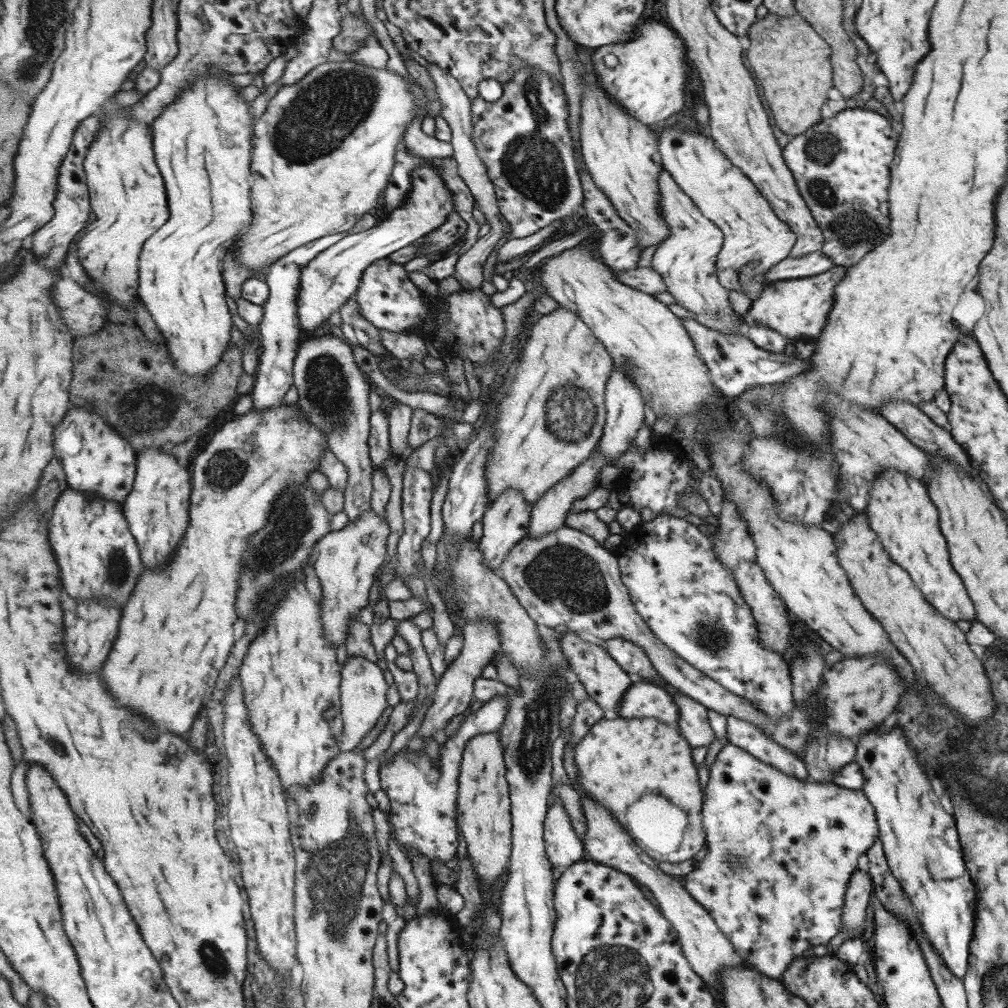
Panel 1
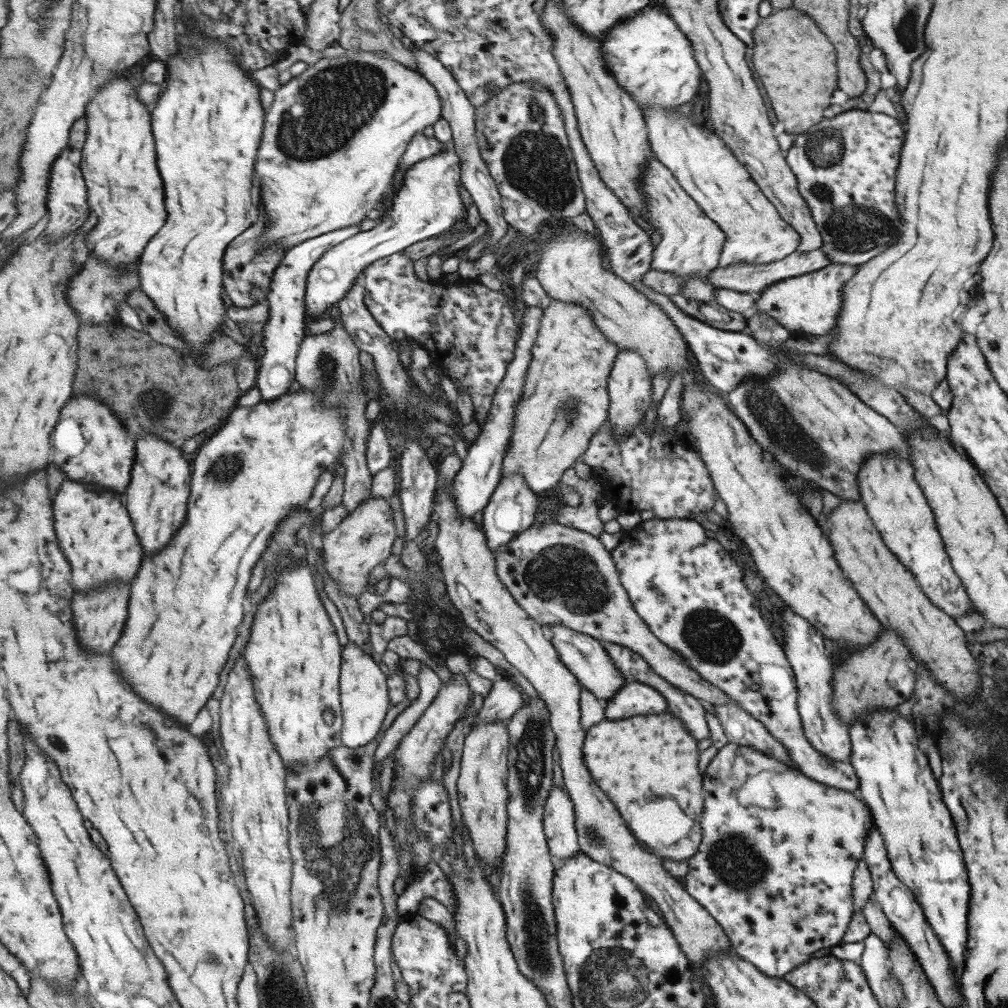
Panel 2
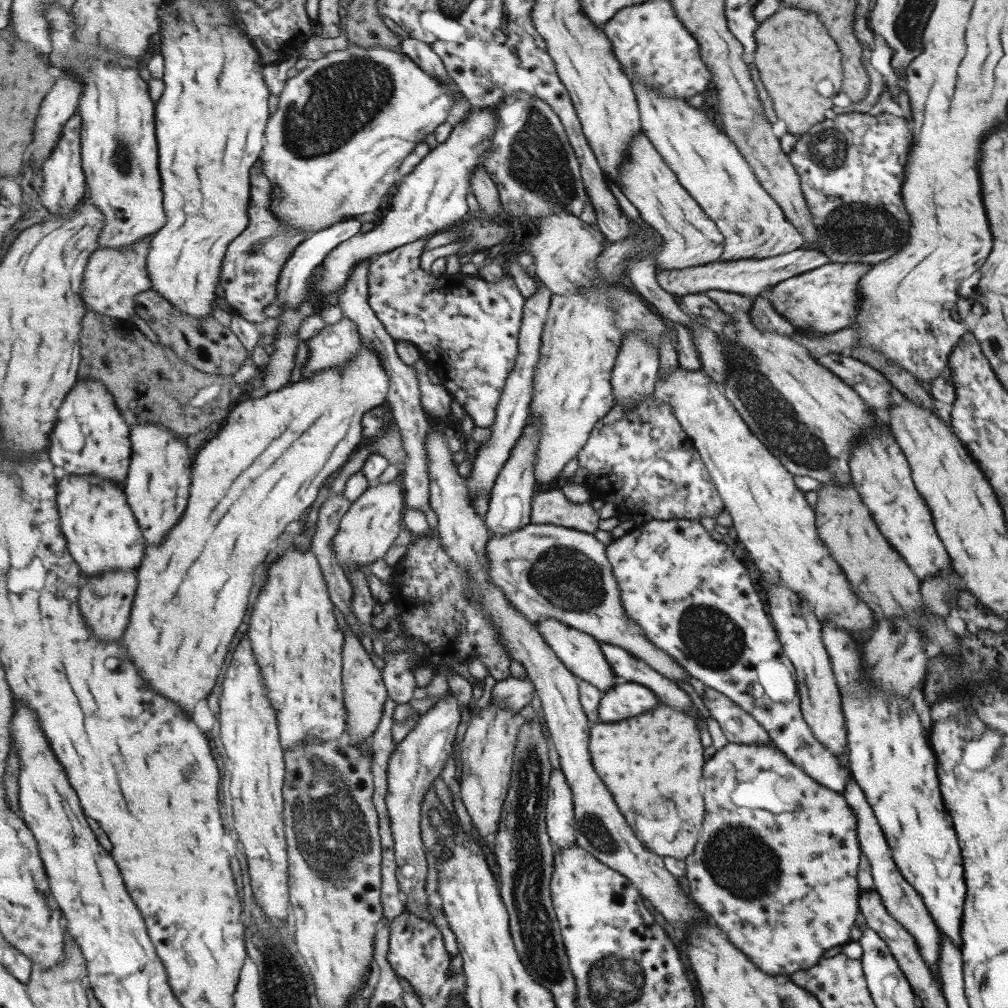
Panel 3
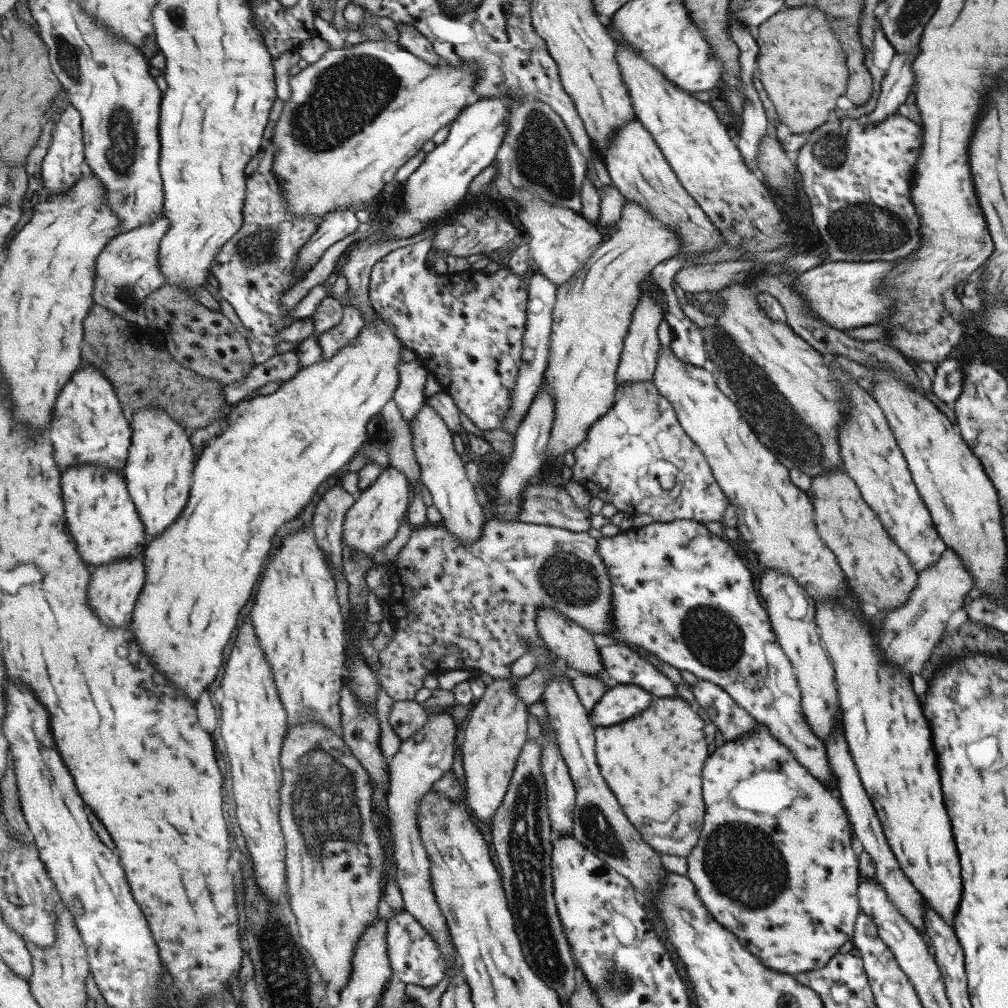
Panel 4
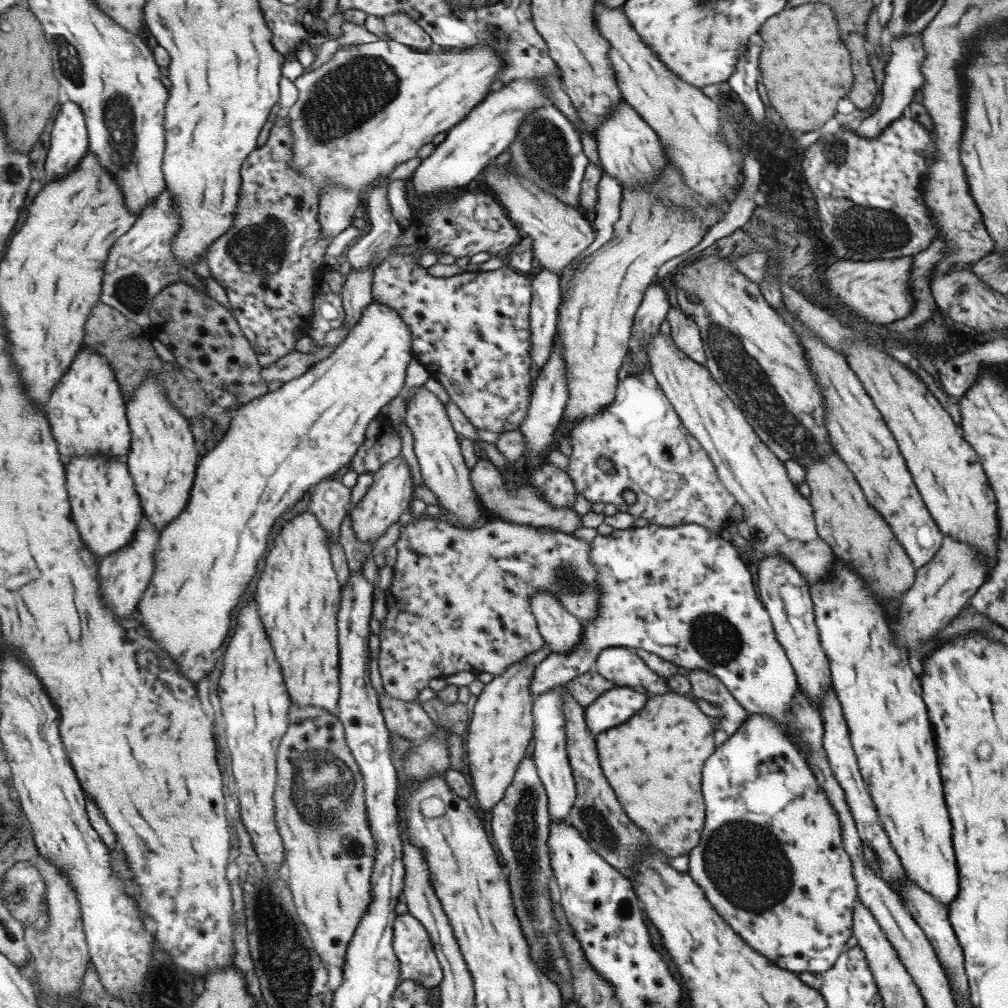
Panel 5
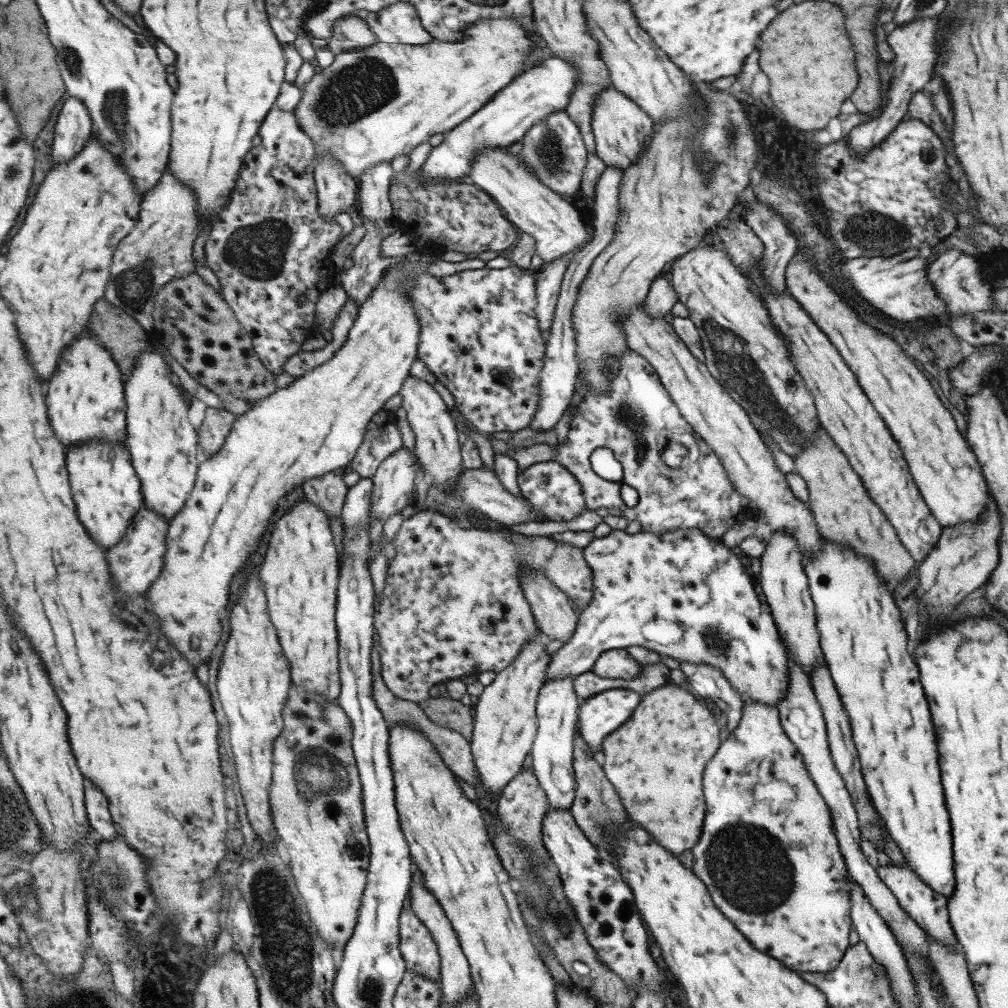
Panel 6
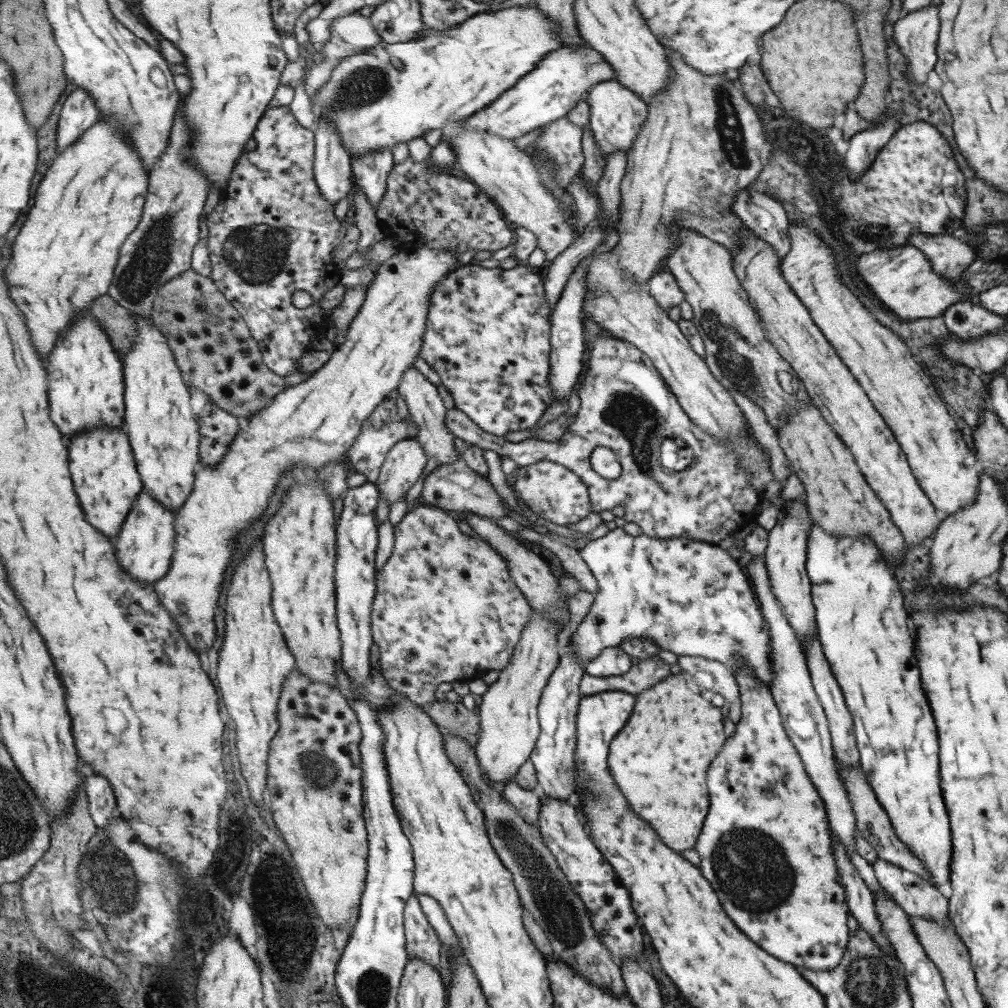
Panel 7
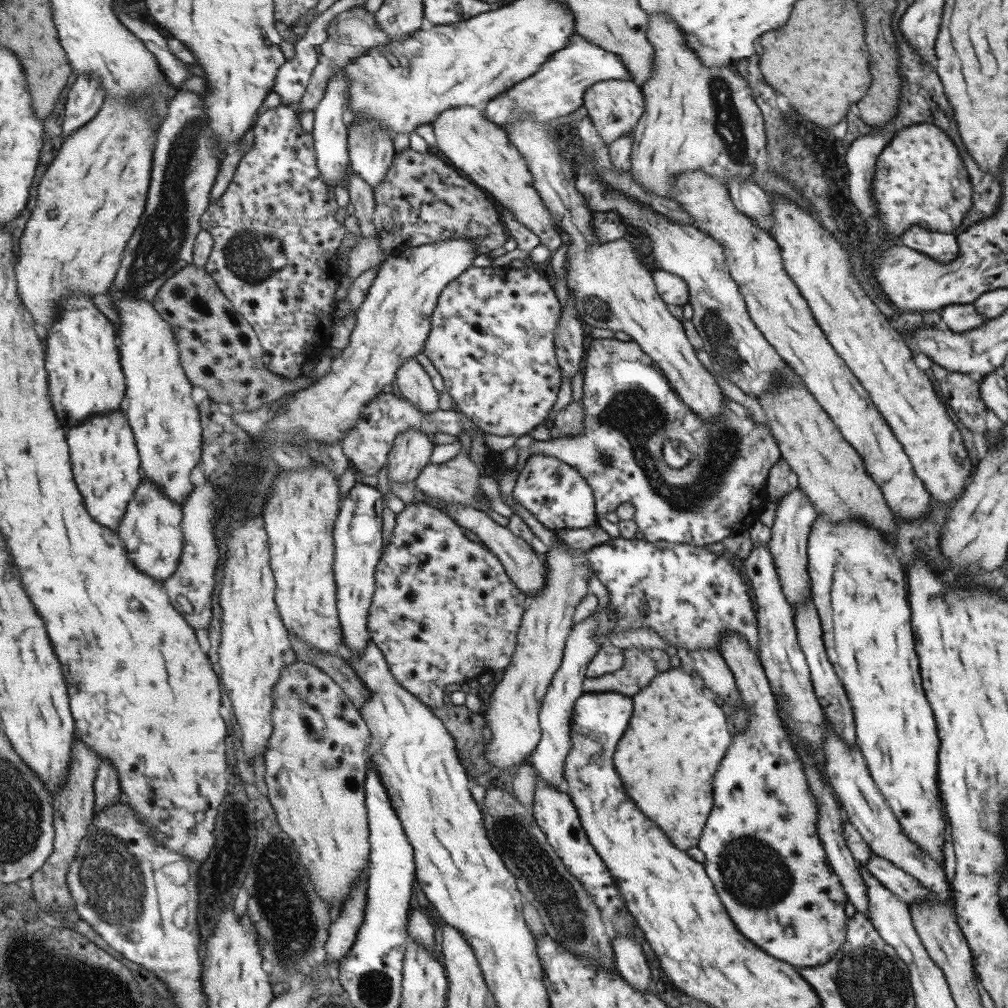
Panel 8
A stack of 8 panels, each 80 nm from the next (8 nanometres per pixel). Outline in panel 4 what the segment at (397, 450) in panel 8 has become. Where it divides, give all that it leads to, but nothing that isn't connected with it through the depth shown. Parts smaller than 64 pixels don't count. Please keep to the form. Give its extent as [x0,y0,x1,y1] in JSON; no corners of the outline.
[344,467,413,559]

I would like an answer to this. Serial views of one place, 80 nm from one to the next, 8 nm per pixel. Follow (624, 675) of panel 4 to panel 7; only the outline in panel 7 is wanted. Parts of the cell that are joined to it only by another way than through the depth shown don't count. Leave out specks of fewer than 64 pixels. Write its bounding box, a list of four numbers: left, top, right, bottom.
[586,646,631,678]

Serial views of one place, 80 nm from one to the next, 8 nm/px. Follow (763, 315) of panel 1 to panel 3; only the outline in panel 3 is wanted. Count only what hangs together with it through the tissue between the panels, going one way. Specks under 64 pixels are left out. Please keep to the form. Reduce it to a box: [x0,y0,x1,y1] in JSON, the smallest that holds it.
[766,263,871,334]

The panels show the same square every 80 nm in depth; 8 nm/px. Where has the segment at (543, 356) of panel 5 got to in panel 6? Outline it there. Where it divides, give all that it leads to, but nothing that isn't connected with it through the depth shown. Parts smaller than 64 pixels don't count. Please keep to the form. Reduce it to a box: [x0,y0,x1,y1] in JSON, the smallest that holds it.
[537,226,594,341]

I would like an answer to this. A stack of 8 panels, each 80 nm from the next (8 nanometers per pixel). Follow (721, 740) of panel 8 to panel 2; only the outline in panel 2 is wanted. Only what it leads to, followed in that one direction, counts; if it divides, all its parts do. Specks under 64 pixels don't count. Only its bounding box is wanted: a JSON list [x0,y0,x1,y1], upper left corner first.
[583,711,702,861]

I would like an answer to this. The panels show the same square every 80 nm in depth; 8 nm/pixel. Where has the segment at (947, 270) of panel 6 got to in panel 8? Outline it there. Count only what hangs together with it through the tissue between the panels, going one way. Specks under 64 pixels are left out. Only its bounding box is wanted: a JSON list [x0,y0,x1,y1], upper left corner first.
[899,225,960,262]

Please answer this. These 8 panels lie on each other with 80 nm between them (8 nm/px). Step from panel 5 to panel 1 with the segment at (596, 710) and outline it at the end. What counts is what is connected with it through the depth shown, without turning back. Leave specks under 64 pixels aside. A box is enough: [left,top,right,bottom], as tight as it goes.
[617,681,680,726]

